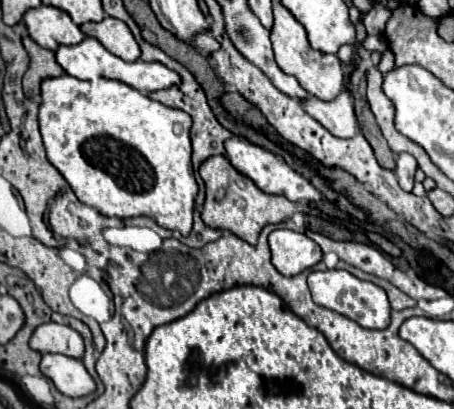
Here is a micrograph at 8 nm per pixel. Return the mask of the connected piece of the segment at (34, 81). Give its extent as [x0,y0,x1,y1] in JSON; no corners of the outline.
[22,35,64,99]

